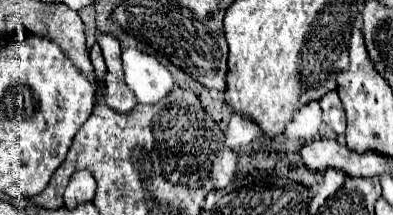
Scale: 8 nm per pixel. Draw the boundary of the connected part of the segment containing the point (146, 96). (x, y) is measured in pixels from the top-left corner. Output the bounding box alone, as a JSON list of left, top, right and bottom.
[122,48,174,104]

